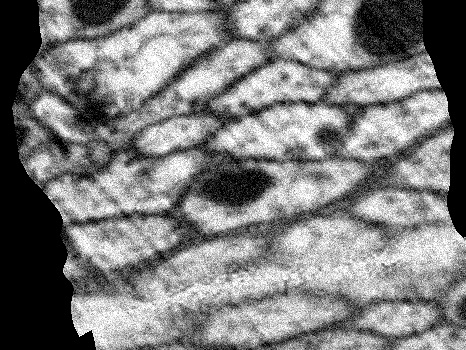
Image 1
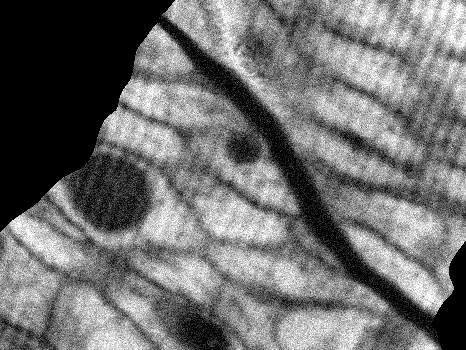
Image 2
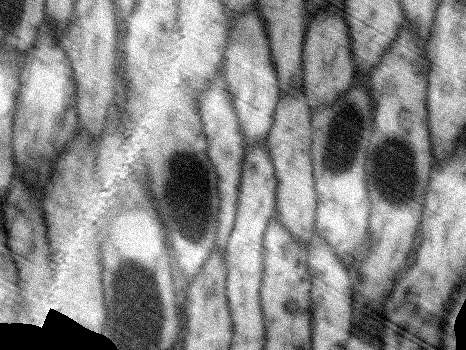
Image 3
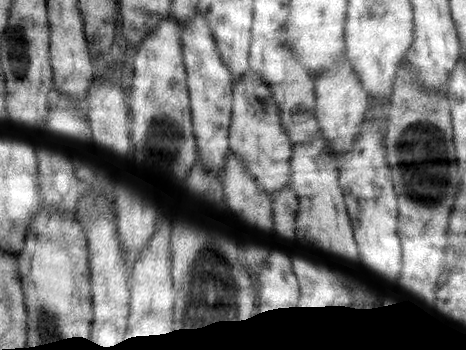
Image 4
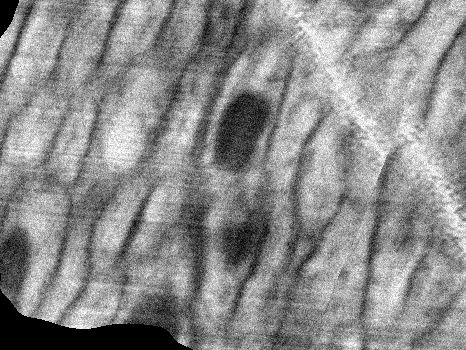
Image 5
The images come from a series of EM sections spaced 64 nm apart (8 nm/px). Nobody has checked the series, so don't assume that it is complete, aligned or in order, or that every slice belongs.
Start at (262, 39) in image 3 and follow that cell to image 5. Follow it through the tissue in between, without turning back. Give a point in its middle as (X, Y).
(319, 185)

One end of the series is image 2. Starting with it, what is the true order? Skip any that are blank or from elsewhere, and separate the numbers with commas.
2, 1, 5, 4, 3

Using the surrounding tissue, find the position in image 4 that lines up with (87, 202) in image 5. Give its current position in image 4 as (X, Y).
(99, 214)

